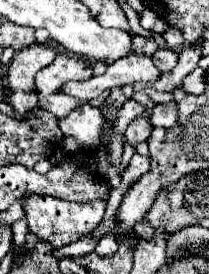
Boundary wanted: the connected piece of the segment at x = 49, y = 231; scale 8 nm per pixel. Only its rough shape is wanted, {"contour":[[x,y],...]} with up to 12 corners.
{"contour":[[30,195],[34,235],[54,247],[92,233],[106,201]]}

